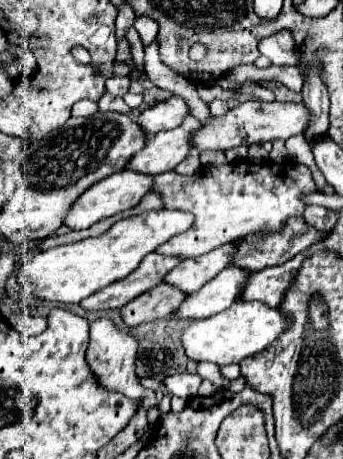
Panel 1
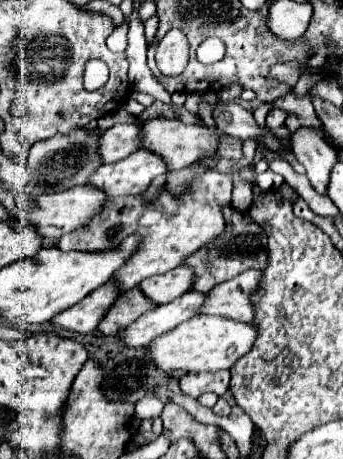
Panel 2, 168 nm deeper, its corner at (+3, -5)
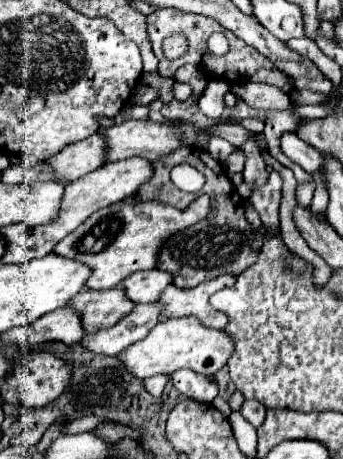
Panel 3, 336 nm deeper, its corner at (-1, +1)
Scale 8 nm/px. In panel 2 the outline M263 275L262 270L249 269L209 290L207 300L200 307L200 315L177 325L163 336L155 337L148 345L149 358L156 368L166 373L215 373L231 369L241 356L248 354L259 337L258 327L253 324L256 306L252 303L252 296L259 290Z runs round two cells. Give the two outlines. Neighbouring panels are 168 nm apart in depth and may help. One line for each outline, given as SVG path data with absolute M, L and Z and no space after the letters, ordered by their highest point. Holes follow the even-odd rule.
M249 269L231 280L217 284L209 290L207 300L200 307L200 313L253 323L256 306L252 303L252 296L259 290L263 275L262 270Z
M200 313L163 336L155 337L148 345L149 358L156 364L156 368L166 373L215 373L221 369L231 369L241 356L248 354L255 345L256 337L259 337L259 330L252 322L238 322L226 316Z

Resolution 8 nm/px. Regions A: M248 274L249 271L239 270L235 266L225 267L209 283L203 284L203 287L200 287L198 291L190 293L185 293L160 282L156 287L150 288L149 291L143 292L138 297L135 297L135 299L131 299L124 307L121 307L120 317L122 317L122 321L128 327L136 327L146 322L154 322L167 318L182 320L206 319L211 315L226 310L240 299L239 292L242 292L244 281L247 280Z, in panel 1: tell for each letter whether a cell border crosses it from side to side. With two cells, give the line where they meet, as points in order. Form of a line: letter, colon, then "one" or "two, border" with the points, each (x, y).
A: two, border (187, 293), (178, 305), (169, 317)

